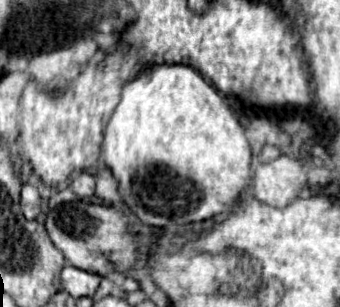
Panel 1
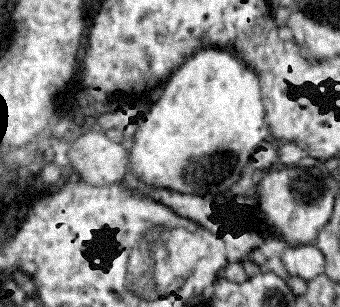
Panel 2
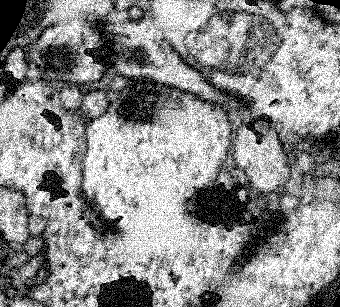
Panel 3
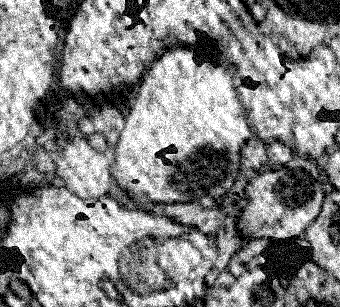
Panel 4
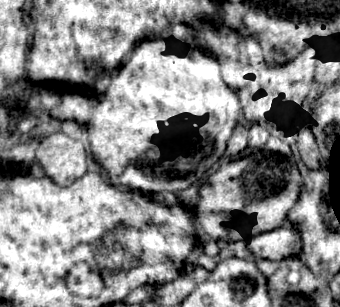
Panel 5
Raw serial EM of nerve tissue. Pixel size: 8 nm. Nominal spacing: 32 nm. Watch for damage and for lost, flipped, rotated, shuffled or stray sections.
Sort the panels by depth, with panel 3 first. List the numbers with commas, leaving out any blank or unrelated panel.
3, 2, 4, 1, 5

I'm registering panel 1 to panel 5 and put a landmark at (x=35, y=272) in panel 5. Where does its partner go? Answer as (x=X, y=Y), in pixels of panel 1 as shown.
(x=311, y=273)

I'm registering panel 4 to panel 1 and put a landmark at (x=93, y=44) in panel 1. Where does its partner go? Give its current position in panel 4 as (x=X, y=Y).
(x=268, y=15)

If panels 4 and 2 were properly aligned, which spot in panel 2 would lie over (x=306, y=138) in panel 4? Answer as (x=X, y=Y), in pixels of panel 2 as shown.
(x=318, y=140)

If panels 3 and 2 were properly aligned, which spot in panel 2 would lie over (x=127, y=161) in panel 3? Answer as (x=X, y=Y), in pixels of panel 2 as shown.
(x=218, y=117)

